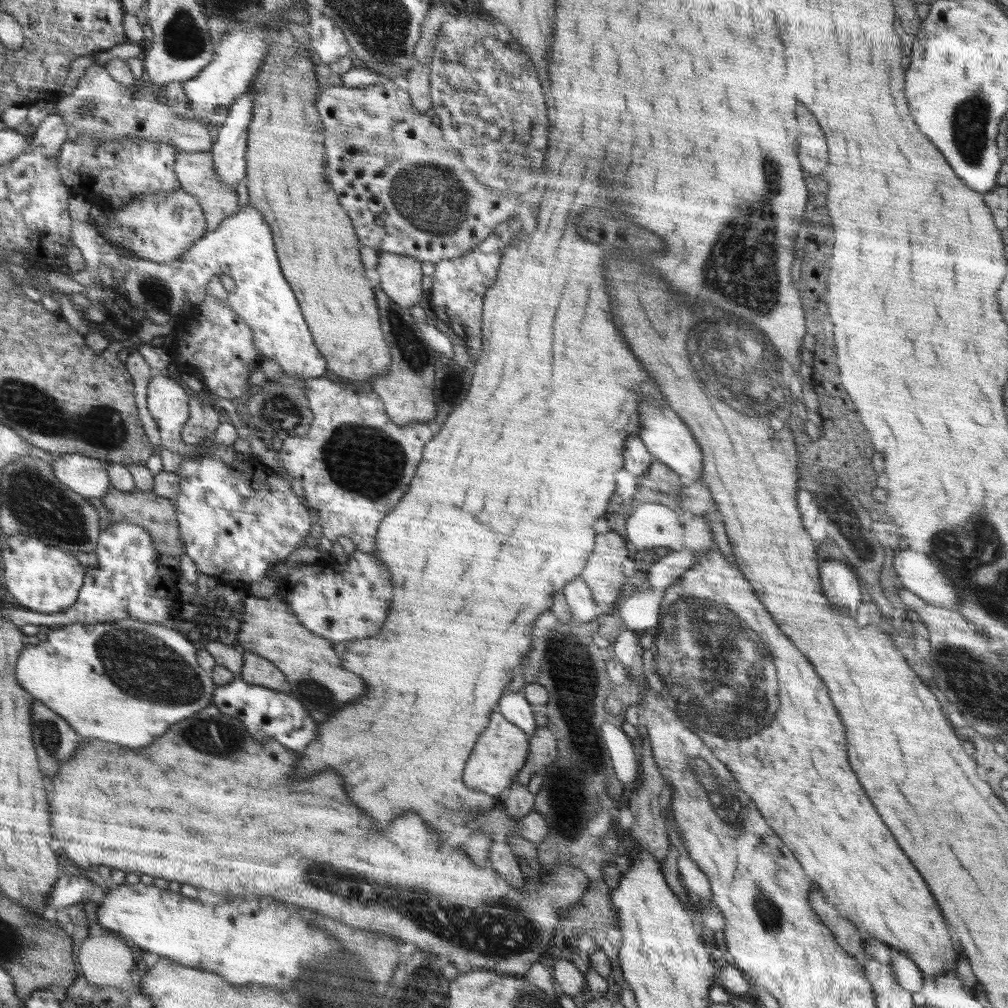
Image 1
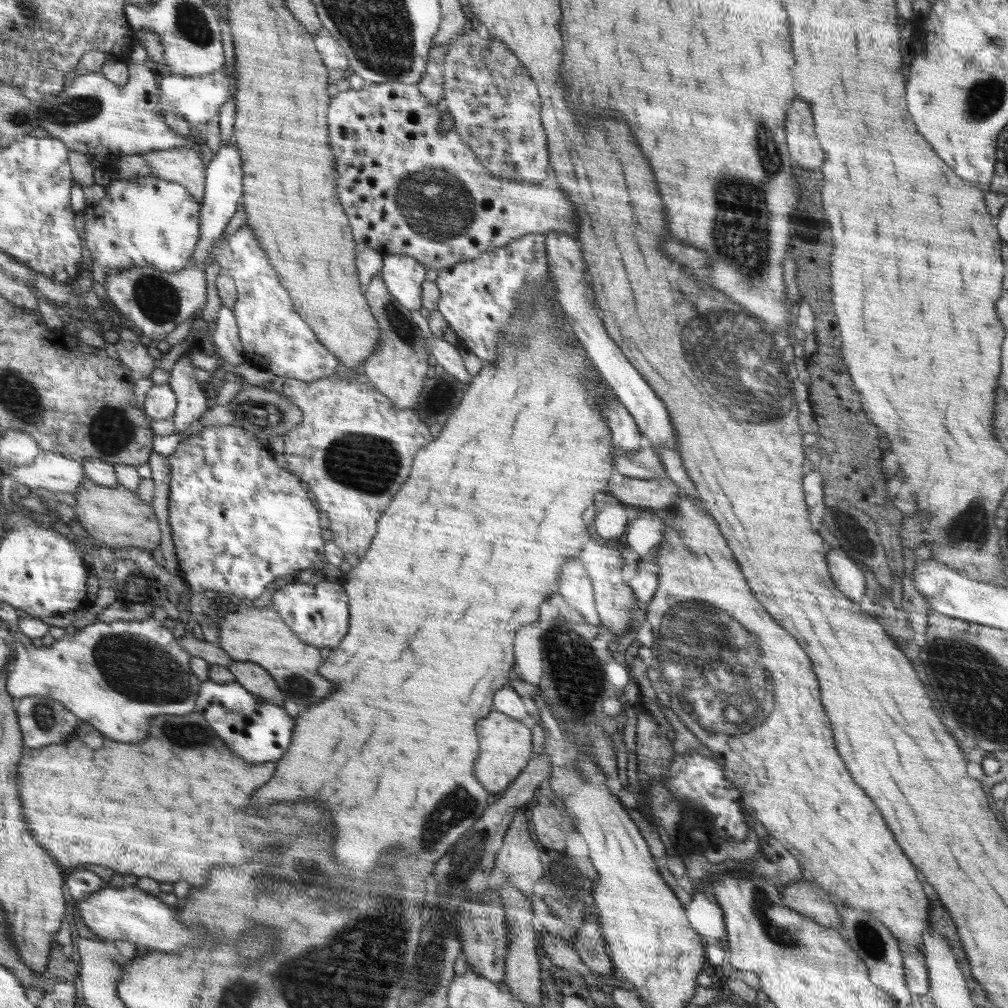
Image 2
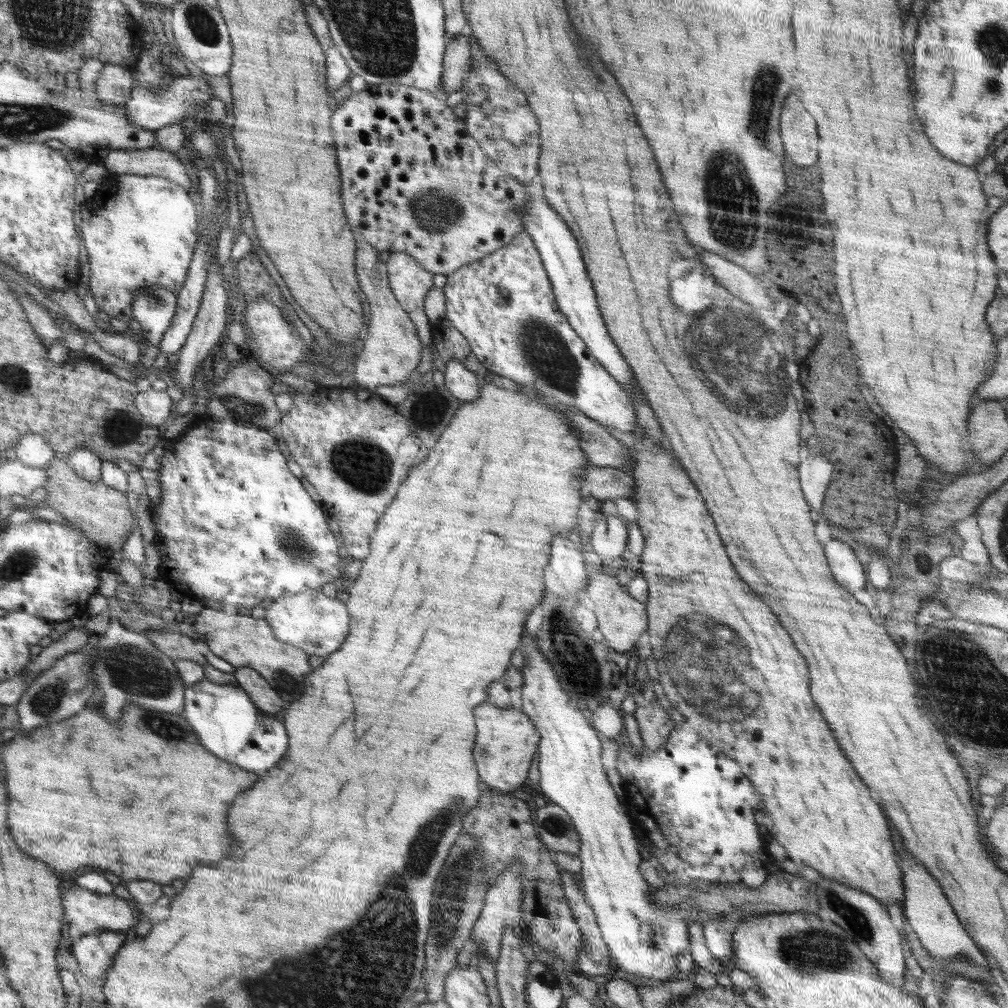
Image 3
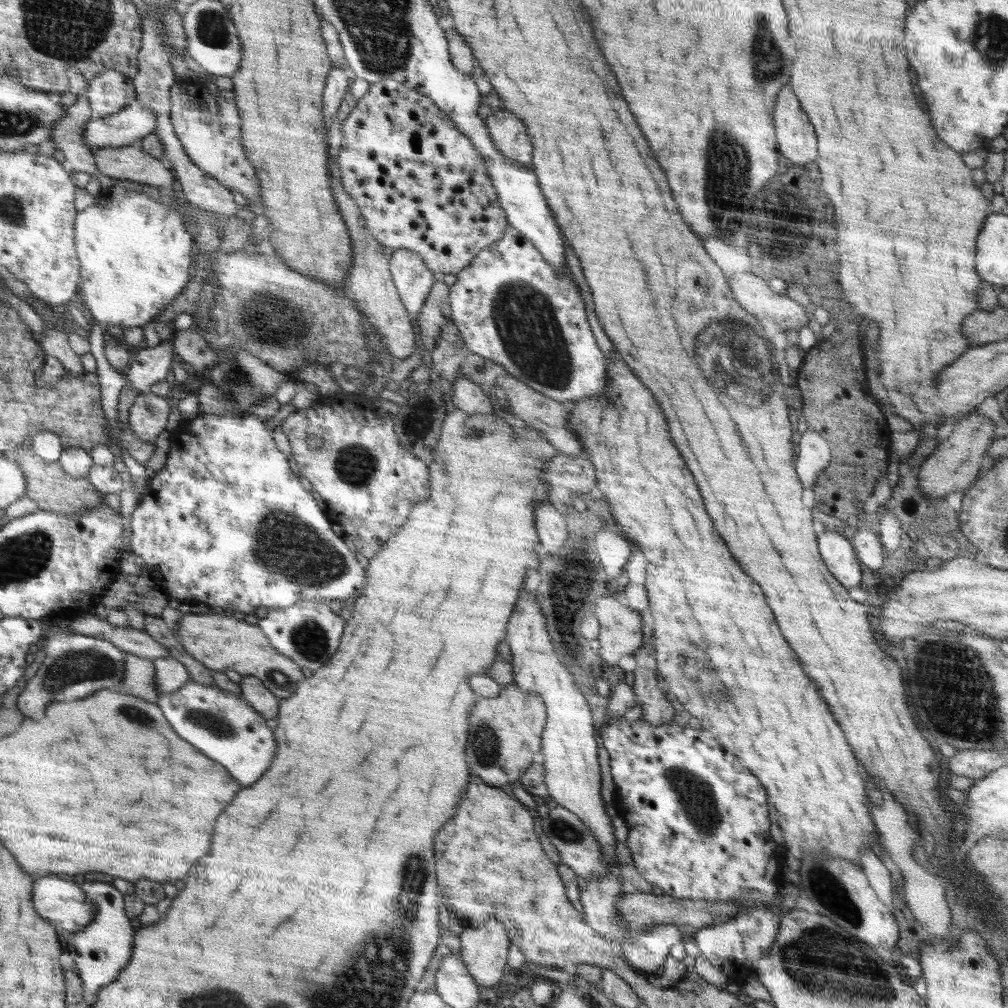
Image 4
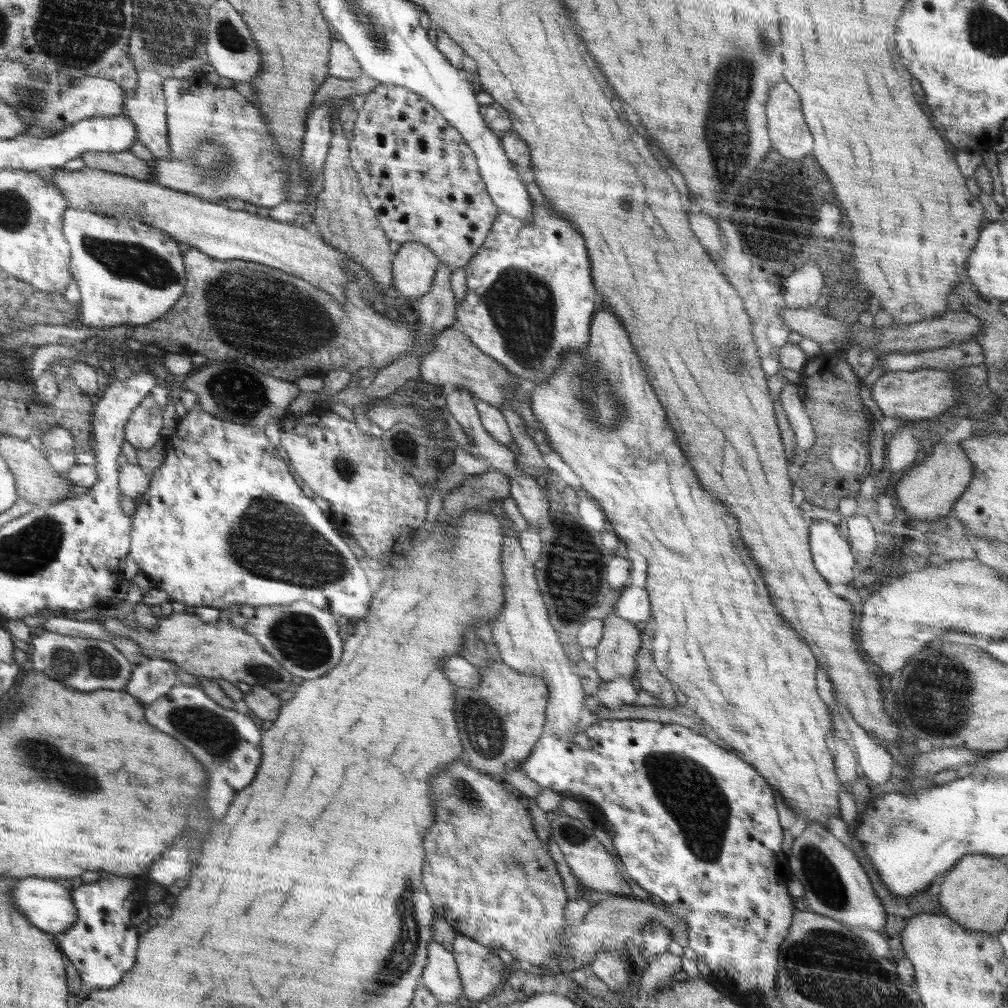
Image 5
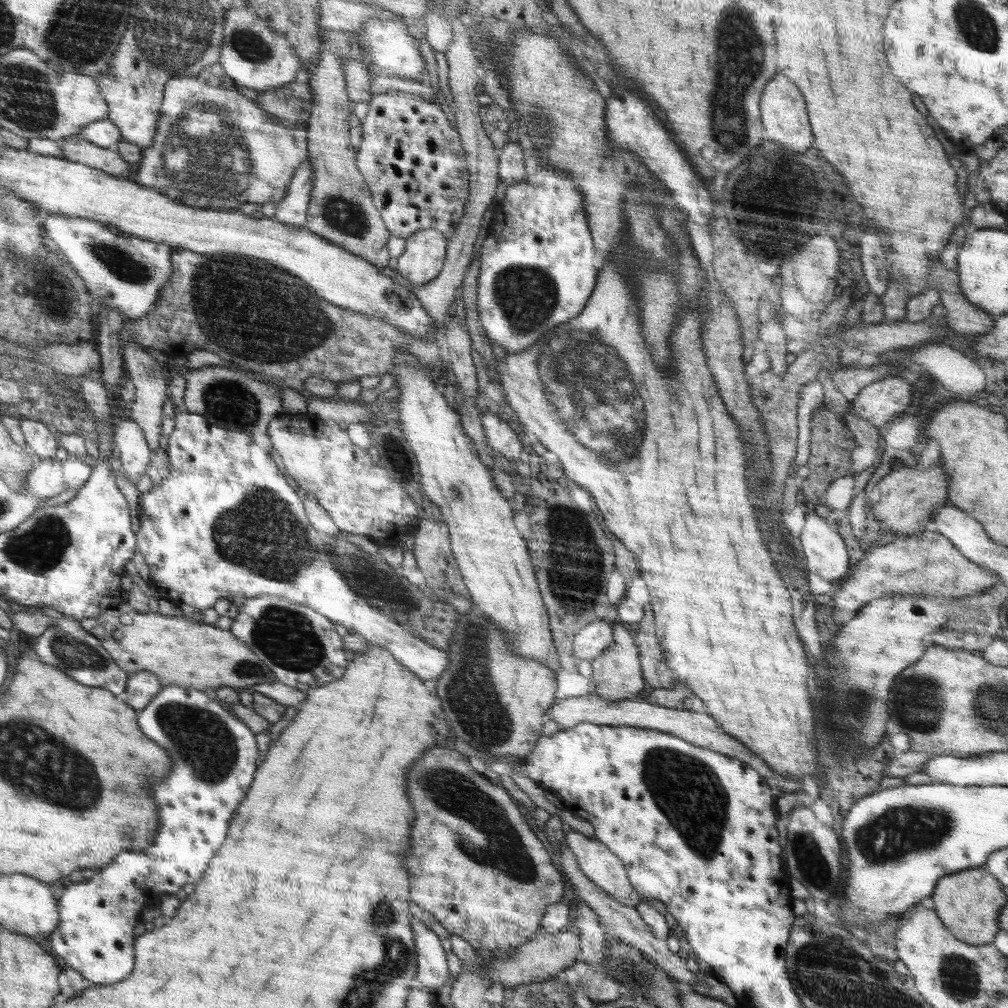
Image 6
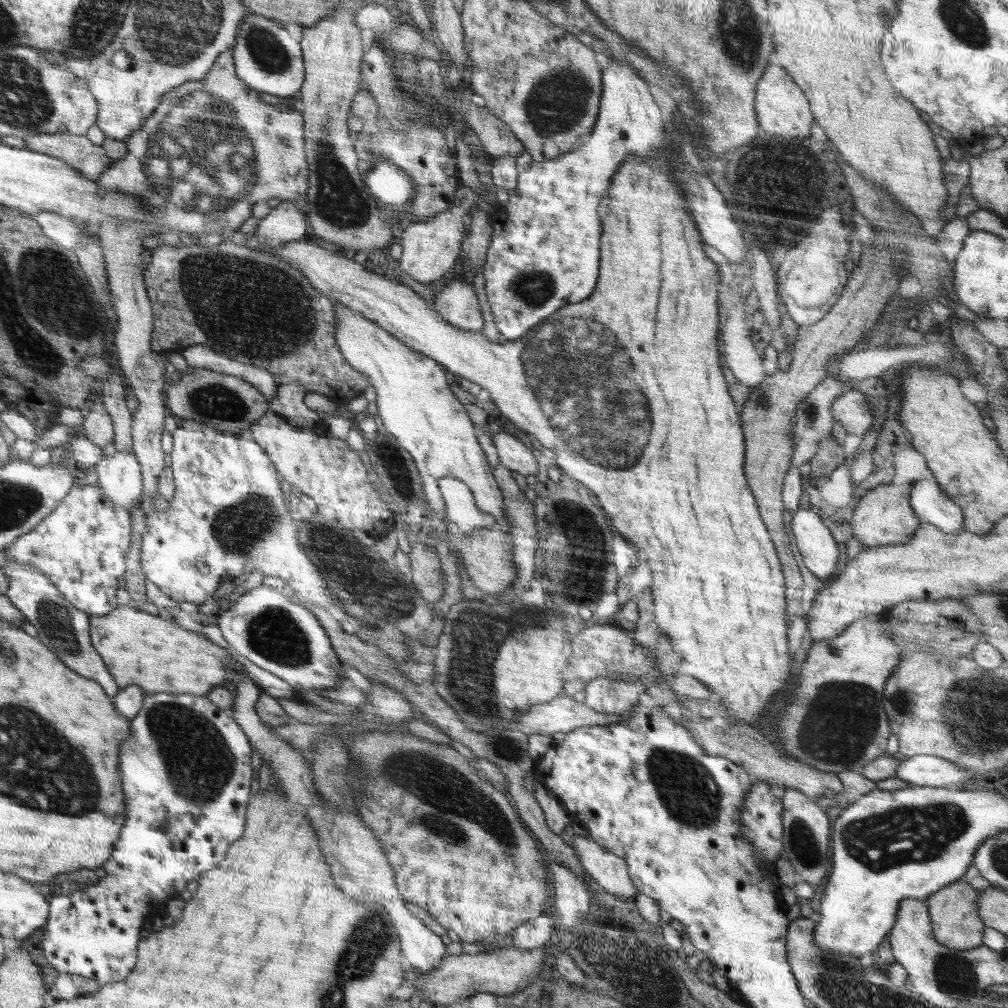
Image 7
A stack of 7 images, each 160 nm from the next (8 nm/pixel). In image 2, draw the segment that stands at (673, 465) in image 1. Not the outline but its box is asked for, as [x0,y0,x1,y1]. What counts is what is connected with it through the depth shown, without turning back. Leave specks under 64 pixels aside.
[544,232,679,452]

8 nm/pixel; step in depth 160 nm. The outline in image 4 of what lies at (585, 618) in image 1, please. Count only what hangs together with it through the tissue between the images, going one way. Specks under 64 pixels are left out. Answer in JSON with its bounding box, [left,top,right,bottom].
[534,501,567,554]

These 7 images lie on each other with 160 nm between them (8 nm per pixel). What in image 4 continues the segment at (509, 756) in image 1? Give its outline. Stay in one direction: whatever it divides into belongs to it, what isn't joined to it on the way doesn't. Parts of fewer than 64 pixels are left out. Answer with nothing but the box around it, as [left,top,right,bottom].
[470,682,548,788]

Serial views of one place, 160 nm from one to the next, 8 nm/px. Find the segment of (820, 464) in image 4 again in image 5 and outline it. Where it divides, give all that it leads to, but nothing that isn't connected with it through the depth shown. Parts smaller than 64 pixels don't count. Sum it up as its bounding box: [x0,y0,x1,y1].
[779,381,814,456]

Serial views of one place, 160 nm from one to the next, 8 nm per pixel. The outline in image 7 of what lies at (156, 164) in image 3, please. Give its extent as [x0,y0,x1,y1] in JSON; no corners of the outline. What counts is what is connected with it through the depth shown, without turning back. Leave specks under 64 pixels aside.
[24,134,113,181]

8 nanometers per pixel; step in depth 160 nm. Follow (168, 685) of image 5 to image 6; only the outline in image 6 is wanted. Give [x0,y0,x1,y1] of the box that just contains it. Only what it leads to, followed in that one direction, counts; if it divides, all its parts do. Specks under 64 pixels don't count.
[120,671,160,712]

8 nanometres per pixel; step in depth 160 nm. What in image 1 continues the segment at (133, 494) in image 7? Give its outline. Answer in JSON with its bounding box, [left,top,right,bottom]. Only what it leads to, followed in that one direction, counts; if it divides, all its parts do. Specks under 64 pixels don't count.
[147,373,196,456]

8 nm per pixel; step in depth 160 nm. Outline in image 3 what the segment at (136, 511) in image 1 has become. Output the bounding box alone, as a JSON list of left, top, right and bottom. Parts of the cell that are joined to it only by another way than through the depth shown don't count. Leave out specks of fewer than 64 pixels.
[43,458,136,552]

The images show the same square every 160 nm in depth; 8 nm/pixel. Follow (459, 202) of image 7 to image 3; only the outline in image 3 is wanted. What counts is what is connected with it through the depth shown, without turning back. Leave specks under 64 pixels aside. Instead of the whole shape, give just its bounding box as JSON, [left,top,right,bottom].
[389,253,434,345]

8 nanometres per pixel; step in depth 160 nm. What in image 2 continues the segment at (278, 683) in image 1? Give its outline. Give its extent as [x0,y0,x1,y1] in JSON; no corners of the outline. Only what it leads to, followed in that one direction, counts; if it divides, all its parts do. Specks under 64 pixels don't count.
[226,661,286,706]

